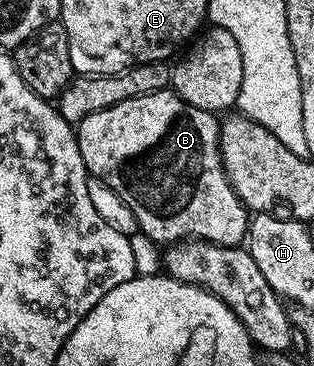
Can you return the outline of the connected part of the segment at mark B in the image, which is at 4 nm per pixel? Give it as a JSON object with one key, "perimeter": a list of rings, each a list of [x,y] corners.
{"perimeter":[[[167,89],[141,95],[140,97],[132,97],[128,101],[120,101],[120,105],[100,109],[100,113],[92,113],[77,124],[76,134],[87,172],[93,178],[99,179],[105,187],[112,189],[116,193],[116,197],[120,197],[120,201],[124,201],[124,205],[128,205],[128,209],[132,209],[141,234],[147,235],[148,238],[159,245],[180,243],[184,239],[207,239],[208,242],[216,245],[237,247],[248,235],[248,209],[236,197],[236,193],[226,176],[226,171],[222,168],[222,154],[218,148],[219,126],[220,119],[217,114],[190,105],[188,101],[182,100],[173,89]]]}

